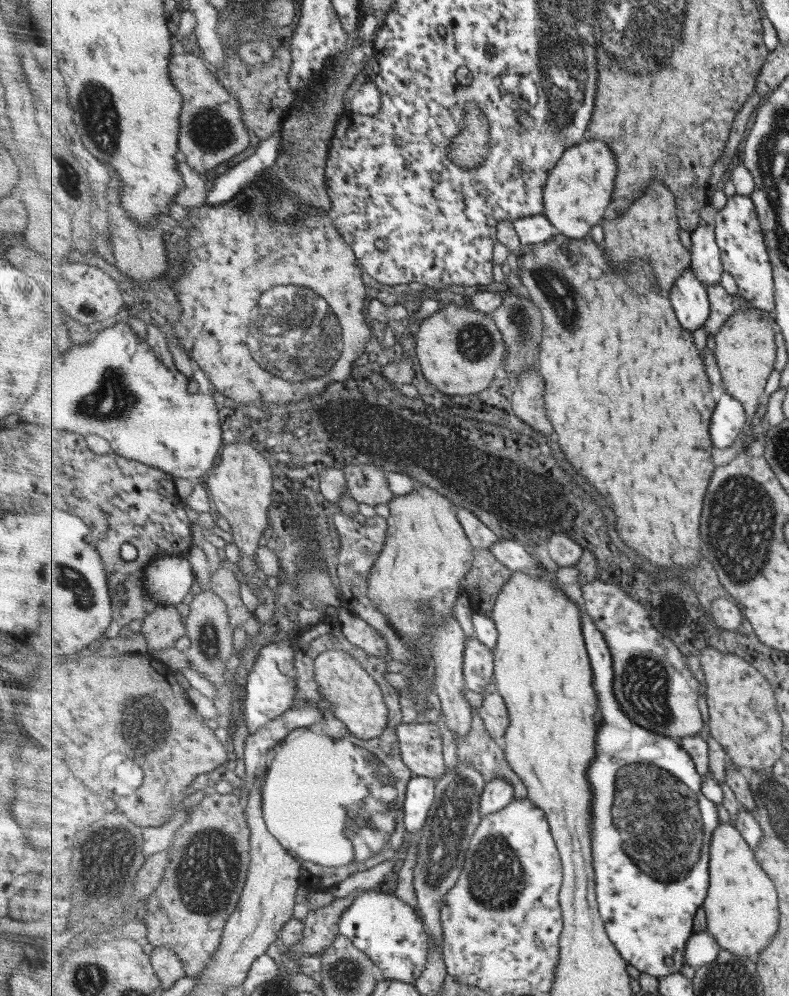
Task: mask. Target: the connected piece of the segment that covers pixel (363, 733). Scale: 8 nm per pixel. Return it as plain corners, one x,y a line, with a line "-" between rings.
327,650
315,659
313,672
320,692
329,703
327,712
344,723
352,737
371,740
386,731
389,708
384,700
384,692
357,658
343,650

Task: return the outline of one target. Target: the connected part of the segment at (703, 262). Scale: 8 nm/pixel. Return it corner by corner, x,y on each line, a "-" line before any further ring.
708,205
700,213
700,226
692,232
692,266
706,286
721,283
725,274
722,254
716,240
718,210

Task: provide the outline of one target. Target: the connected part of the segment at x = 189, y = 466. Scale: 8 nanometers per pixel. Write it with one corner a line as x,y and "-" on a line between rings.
121,321
100,330
85,345
72,346
71,350
67,350
61,370
55,370
53,364
49,364
47,370
41,370
34,391
23,403
16,418
49,429
57,426
59,430
72,433
98,434
106,438
111,443
112,451
120,456
160,468
173,477
192,481
201,479
214,467
215,458
223,446
223,430
215,395
191,394
189,381
176,367
167,368
149,342

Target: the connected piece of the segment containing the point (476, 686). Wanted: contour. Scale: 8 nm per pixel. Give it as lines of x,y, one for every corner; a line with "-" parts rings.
476,636
466,641
464,676
467,688
485,695
485,688
495,683
494,652
482,644

